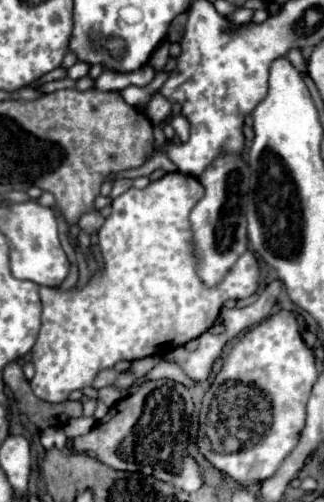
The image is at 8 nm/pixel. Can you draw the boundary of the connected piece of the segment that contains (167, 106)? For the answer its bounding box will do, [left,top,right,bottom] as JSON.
[147,95,173,123]

